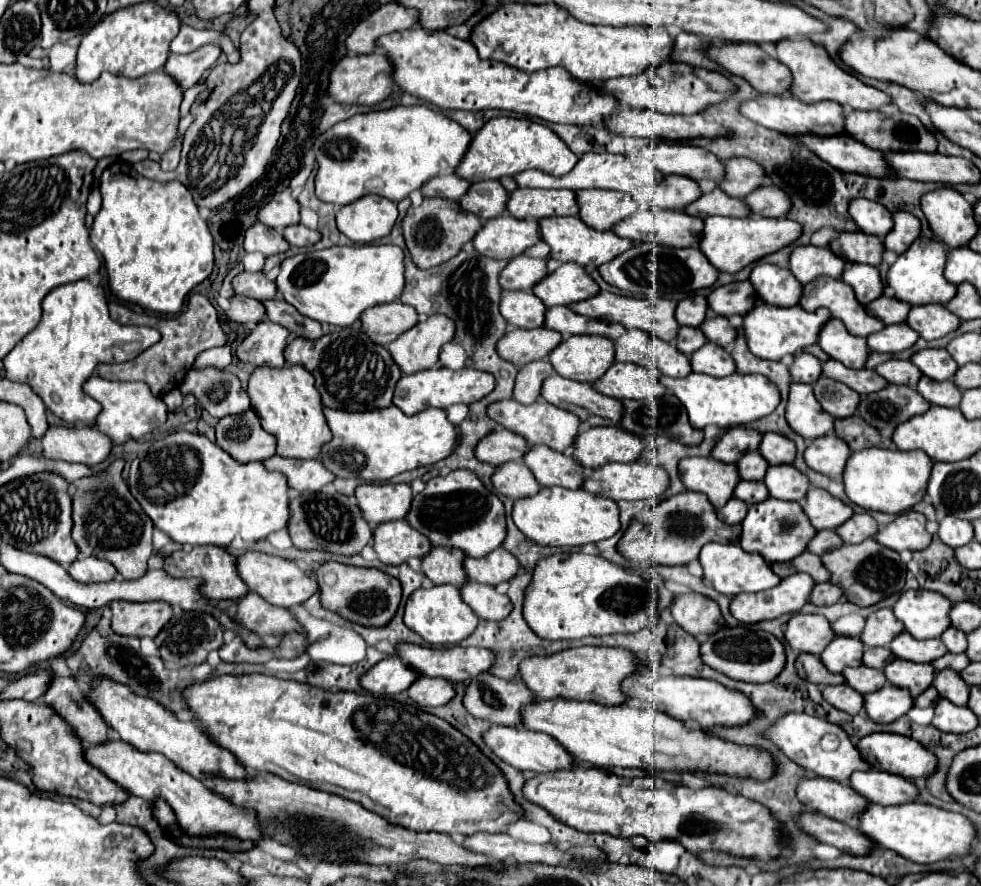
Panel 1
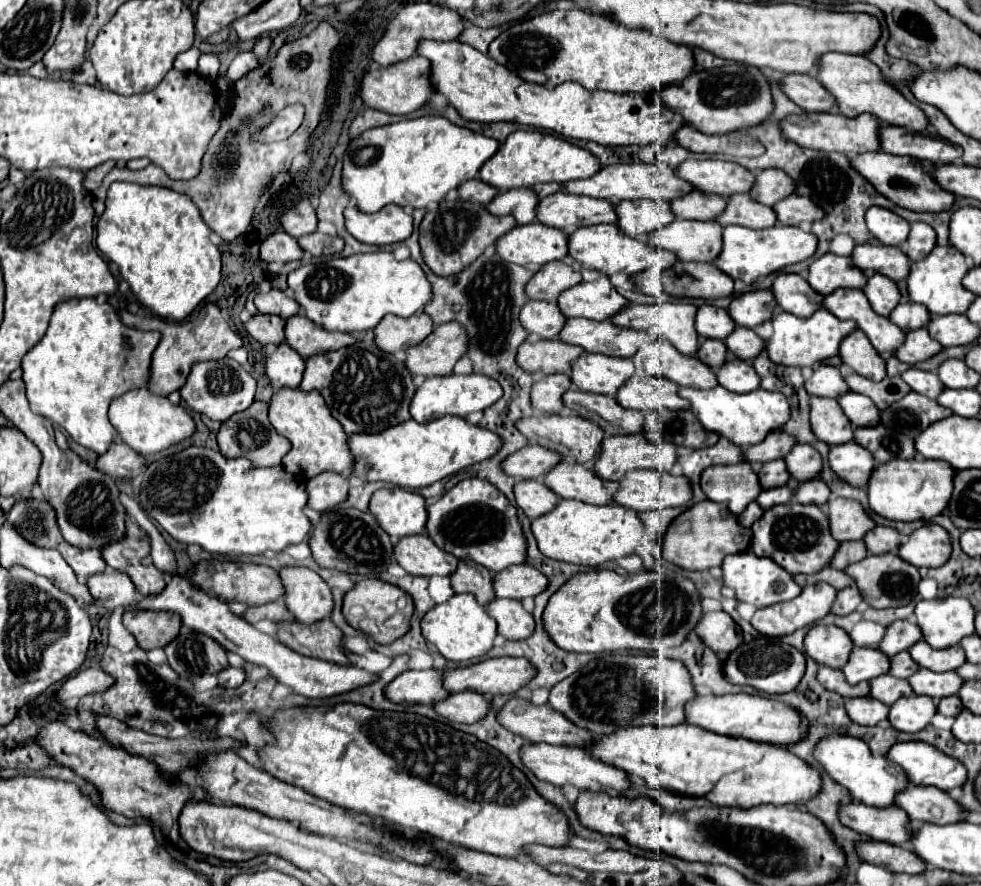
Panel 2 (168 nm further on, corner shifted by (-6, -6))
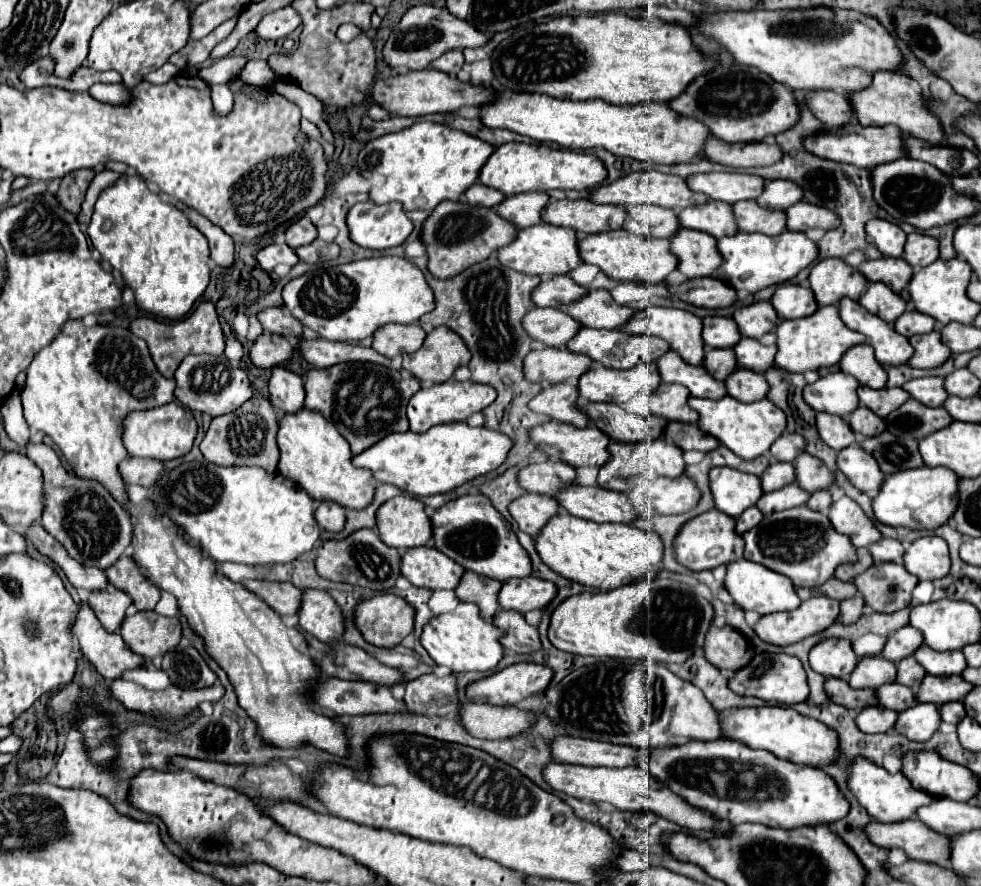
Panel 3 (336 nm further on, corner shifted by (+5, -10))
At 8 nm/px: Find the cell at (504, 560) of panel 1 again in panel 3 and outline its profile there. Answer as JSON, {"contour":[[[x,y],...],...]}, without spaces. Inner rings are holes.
{"contour":[[[529,576],[507,580],[499,592],[499,604],[503,610],[515,610],[525,614],[529,610],[543,610],[557,596],[555,584]]]}

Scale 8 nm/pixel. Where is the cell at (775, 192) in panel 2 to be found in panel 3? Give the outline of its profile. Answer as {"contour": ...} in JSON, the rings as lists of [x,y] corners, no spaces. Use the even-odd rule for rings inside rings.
{"contour":[[[771,180],[767,182],[763,194],[757,198],[757,204],[771,210],[787,210],[791,204],[801,202],[803,190],[789,180]]]}

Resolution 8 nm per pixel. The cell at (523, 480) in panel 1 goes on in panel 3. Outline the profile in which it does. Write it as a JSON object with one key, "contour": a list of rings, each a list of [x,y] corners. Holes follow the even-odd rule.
{"contour":[[[525,494],[511,502],[509,510],[511,516],[517,520],[519,528],[535,538],[539,536],[541,528],[559,514],[561,506],[555,498],[549,498],[545,494]]]}

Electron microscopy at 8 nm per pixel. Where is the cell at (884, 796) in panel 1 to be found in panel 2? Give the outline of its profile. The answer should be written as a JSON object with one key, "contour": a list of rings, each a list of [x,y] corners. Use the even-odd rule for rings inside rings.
{"contour":[[[910,786],[896,794],[894,804],[902,808],[914,824],[952,824],[962,820],[962,808],[946,792],[934,786]]]}

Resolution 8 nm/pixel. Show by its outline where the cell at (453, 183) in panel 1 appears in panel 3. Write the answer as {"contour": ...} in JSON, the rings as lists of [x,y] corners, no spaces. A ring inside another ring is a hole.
{"contour":[[[473,184],[467,192],[465,192],[465,200],[471,204],[471,206],[485,206],[485,208],[493,208],[497,204],[501,204],[505,200],[505,194],[495,190],[495,188],[489,188],[489,186],[483,186],[483,184]]]}

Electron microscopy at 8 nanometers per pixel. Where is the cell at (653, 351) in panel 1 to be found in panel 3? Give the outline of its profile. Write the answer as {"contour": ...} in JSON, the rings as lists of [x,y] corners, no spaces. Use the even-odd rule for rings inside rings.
{"contour":[[[673,350],[663,354],[657,360],[657,366],[659,366],[659,374],[661,374],[663,382],[683,384],[689,388],[691,396],[719,400],[727,394],[723,382],[715,380],[703,366],[691,366],[691,364],[683,362]]]}

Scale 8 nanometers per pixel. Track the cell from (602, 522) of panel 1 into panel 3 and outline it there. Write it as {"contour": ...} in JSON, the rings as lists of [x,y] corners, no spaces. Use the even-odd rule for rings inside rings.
{"contour":[[[563,512],[543,528],[537,538],[541,560],[561,576],[583,586],[611,592],[641,578],[655,580],[663,558],[663,540],[657,532],[645,532],[629,524],[597,524]]]}

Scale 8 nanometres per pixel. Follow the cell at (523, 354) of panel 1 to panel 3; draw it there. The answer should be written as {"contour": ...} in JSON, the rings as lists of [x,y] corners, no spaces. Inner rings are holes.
{"contour":[[[545,348],[533,350],[525,358],[525,376],[531,382],[557,384],[569,378],[579,378],[591,368],[587,356],[573,354],[567,348]]]}

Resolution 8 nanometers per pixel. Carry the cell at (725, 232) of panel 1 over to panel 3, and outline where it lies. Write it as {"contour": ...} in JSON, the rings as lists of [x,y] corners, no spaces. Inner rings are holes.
{"contour":[[[789,230],[779,236],[745,234],[745,232],[739,232],[735,236],[725,236],[719,240],[719,252],[723,254],[725,262],[713,276],[723,280],[725,284],[731,284],[735,290],[747,290],[751,294],[767,286],[795,278],[819,254],[815,242],[811,242],[803,232],[789,232]]]}

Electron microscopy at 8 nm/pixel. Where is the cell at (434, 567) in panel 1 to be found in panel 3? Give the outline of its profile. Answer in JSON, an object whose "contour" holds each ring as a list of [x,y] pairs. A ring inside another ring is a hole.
{"contour":[[[465,572],[455,594],[461,602],[473,602],[481,608],[481,616],[485,620],[493,620],[493,616],[499,612],[499,602],[497,594],[503,584],[493,578],[479,576],[475,572]]]}

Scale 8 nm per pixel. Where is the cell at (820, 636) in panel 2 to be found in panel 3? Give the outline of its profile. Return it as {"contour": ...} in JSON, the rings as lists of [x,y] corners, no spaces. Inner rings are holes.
{"contour":[[[827,638],[809,652],[809,664],[815,672],[819,672],[821,676],[835,676],[843,680],[847,680],[855,670],[857,660],[859,658],[853,652],[851,642],[839,638]]]}

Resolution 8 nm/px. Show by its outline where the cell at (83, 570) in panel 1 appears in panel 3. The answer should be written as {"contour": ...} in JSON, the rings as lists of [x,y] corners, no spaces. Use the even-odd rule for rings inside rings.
{"contour":[[[107,588],[103,592],[91,592],[87,602],[95,610],[95,616],[99,618],[103,628],[107,632],[115,632],[125,618],[125,610],[129,608],[131,598],[123,590]]]}

